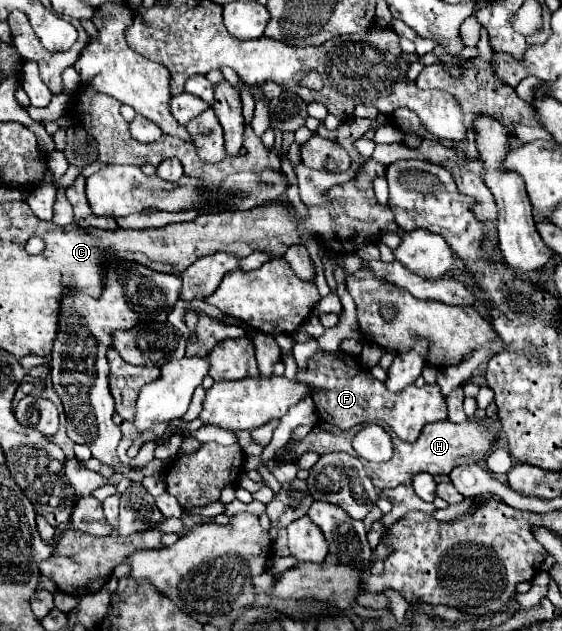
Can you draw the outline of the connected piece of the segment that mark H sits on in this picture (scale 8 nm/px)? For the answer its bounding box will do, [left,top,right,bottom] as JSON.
[363,421,497,491]

